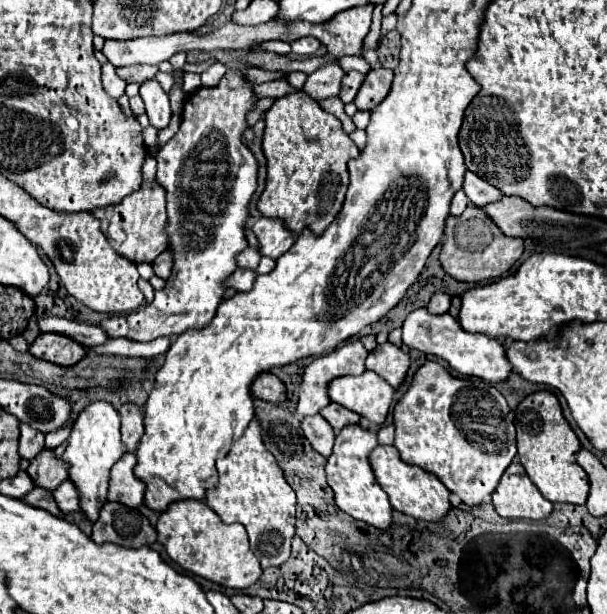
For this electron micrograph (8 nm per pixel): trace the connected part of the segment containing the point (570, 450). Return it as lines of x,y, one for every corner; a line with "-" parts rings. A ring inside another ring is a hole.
534,392
530,394
514,412
514,424
518,432
518,454
520,464
524,466
530,480
538,486
542,496
556,502
566,504
584,504
588,496
588,476
582,470
582,466
576,462
576,454
580,450
580,442
562,416
562,408
558,398
548,392

